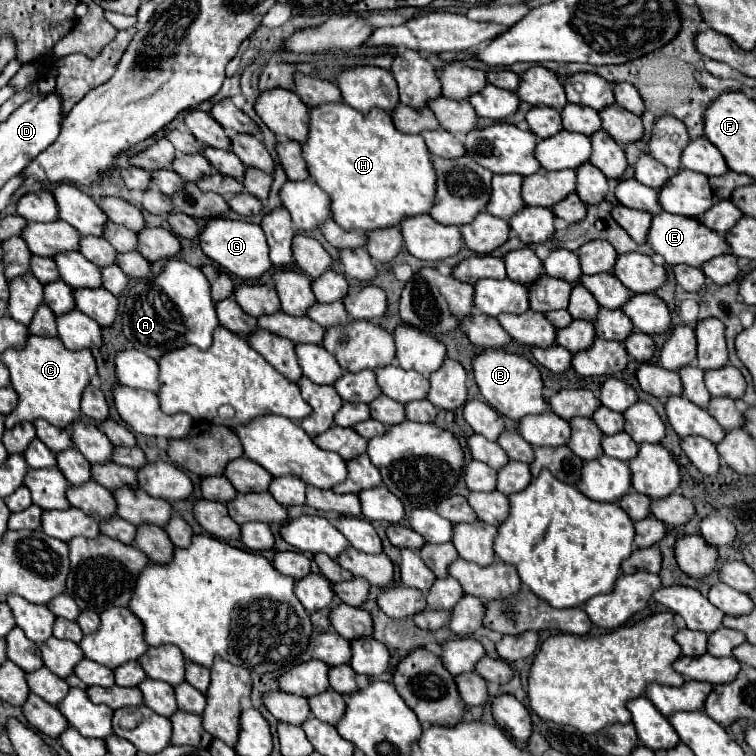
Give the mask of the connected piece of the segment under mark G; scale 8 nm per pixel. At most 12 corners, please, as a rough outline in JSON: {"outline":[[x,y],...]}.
{"outline":[[215,216],[199,244],[221,268],[255,280],[271,268],[259,224]]}

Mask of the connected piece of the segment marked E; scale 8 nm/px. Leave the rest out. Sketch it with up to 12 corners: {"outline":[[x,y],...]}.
{"outline":[[653,216],[647,242],[669,266],[699,268],[727,242],[695,218]]}

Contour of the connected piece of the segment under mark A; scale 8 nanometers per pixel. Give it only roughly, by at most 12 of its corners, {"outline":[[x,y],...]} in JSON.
{"outline":[[169,258],[119,300],[129,346],[155,360],[207,350],[219,326],[207,278]]}

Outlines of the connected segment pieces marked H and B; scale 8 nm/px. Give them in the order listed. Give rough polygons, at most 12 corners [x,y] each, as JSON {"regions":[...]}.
{"regions":[[[309,108],[301,148],[331,218],[425,214],[435,170],[385,110]],[[487,348],[471,360],[485,402],[521,420],[549,406],[527,358]]]}

